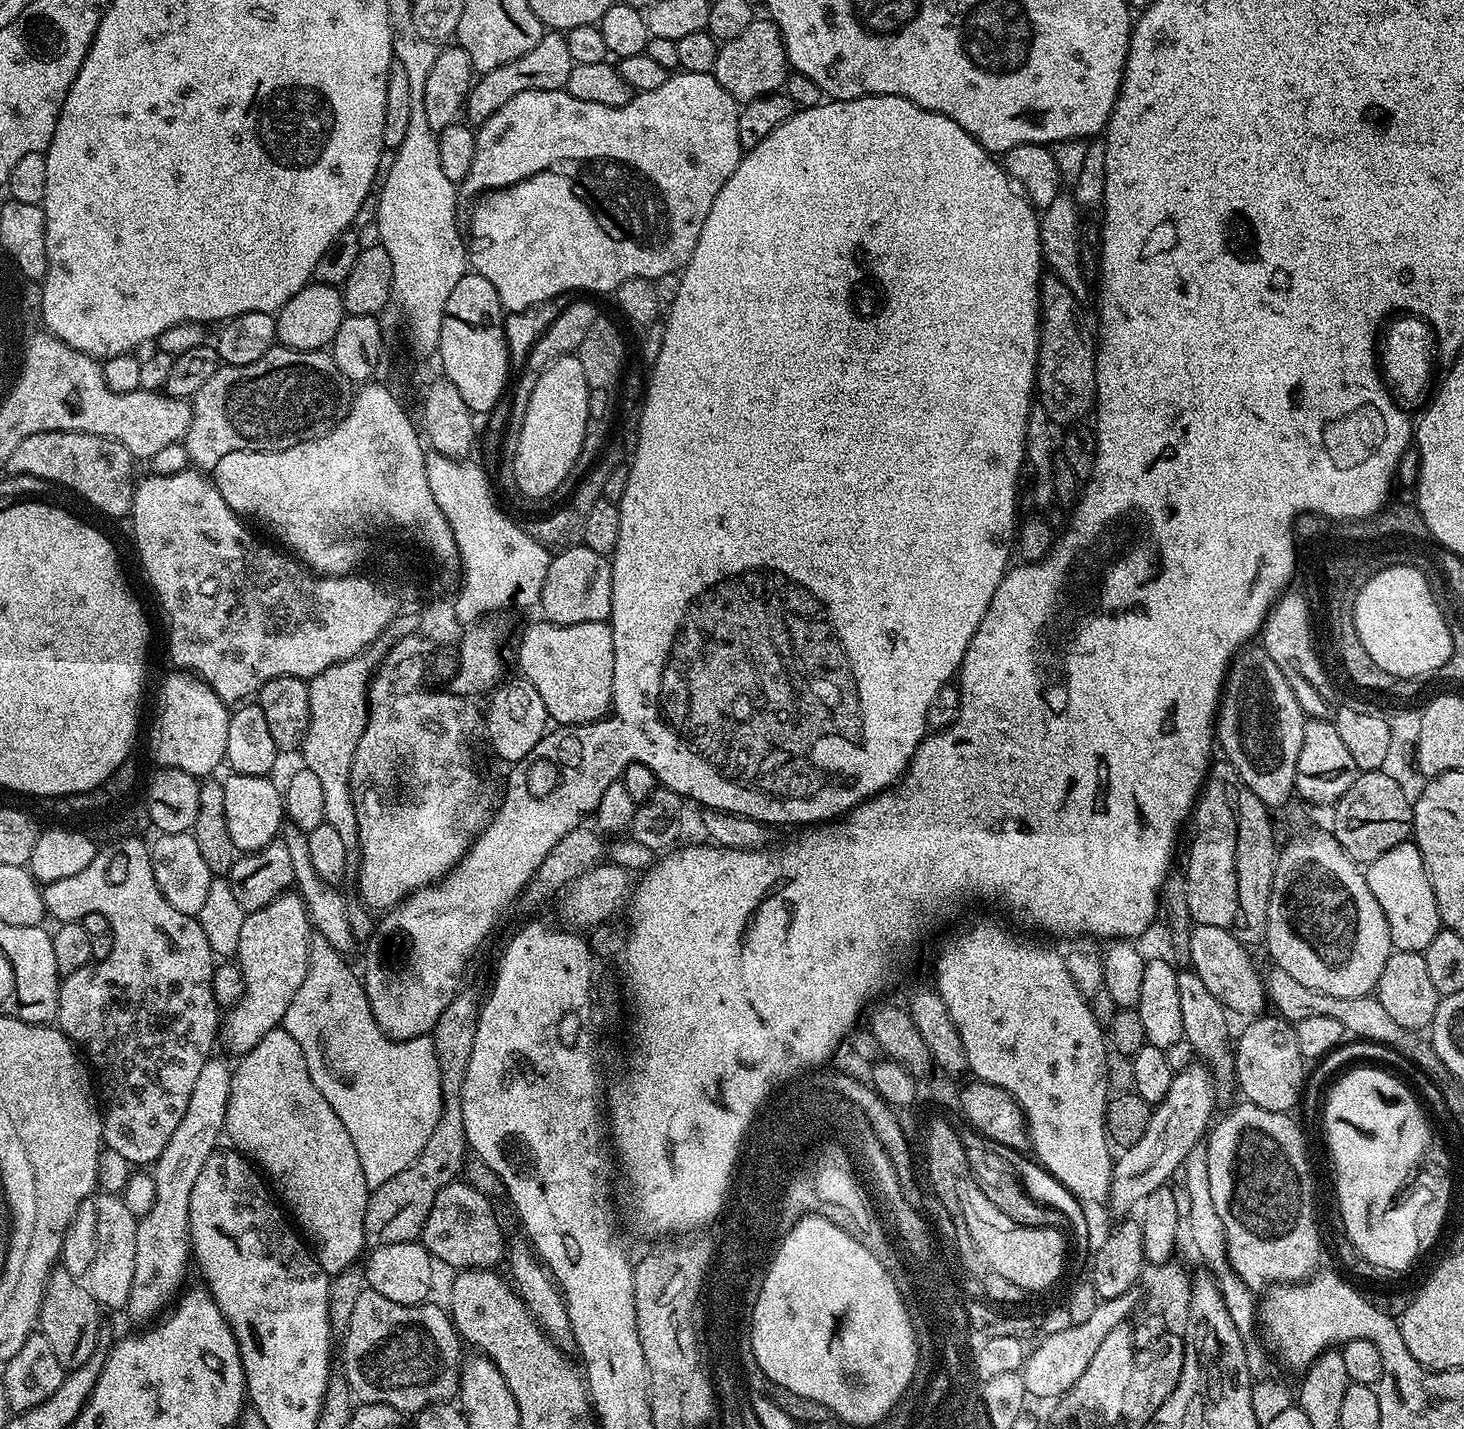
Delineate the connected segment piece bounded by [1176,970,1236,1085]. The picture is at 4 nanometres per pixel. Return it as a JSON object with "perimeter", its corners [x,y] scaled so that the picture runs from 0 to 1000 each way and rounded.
{"perimeter":[[[814,679],[804,679],[805,684],[805,704],[807,707],[807,718],[809,719],[809,728],[815,735],[815,737],[824,745],[828,751],[831,759],[836,759],[844,752],[844,740],[843,731],[839,728],[839,709],[836,703],[827,696],[827,692],[818,684],[818,682]]]}

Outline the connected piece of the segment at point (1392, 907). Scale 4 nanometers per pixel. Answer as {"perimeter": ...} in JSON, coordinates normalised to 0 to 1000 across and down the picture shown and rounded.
{"perimeter":[[[960,589],[952,592],[952,595],[947,595],[944,600],[939,600],[939,603],[934,605],[933,612],[936,626],[939,626],[941,634],[944,634],[944,640],[947,640],[952,664],[972,667],[974,662],[980,659],[980,654],[984,652],[985,647],[982,631],[980,628],[980,623],[977,620],[975,610],[969,592],[967,589]]]}

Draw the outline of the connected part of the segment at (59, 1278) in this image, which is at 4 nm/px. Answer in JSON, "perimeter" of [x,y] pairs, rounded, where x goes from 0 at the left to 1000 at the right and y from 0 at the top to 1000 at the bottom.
{"perimeter":[[[43,887],[36,888],[29,904],[26,929],[27,934],[34,940],[37,950],[39,950],[44,959],[49,959],[57,955],[66,945],[68,920],[70,917],[66,910],[63,908],[46,889]]]}

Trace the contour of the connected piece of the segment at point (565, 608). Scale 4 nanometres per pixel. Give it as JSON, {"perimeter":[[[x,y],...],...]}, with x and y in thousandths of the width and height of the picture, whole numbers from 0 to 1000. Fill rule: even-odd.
{"perimeter":[[[398,379],[380,386],[373,399],[373,407],[367,423],[371,433],[376,437],[392,438],[395,435],[415,435],[418,430],[418,393],[406,388]]]}

